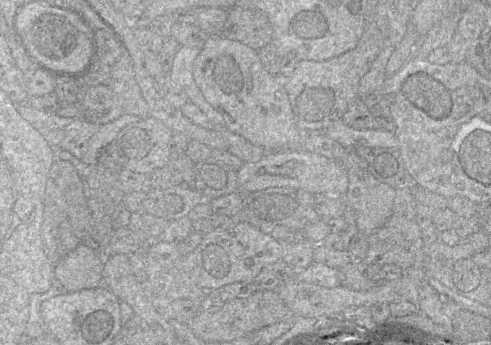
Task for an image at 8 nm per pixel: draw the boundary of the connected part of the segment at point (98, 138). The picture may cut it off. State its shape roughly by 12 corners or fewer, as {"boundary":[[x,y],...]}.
{"boundary":[[17,105],[54,148],[88,166],[141,117],[104,124]]}

